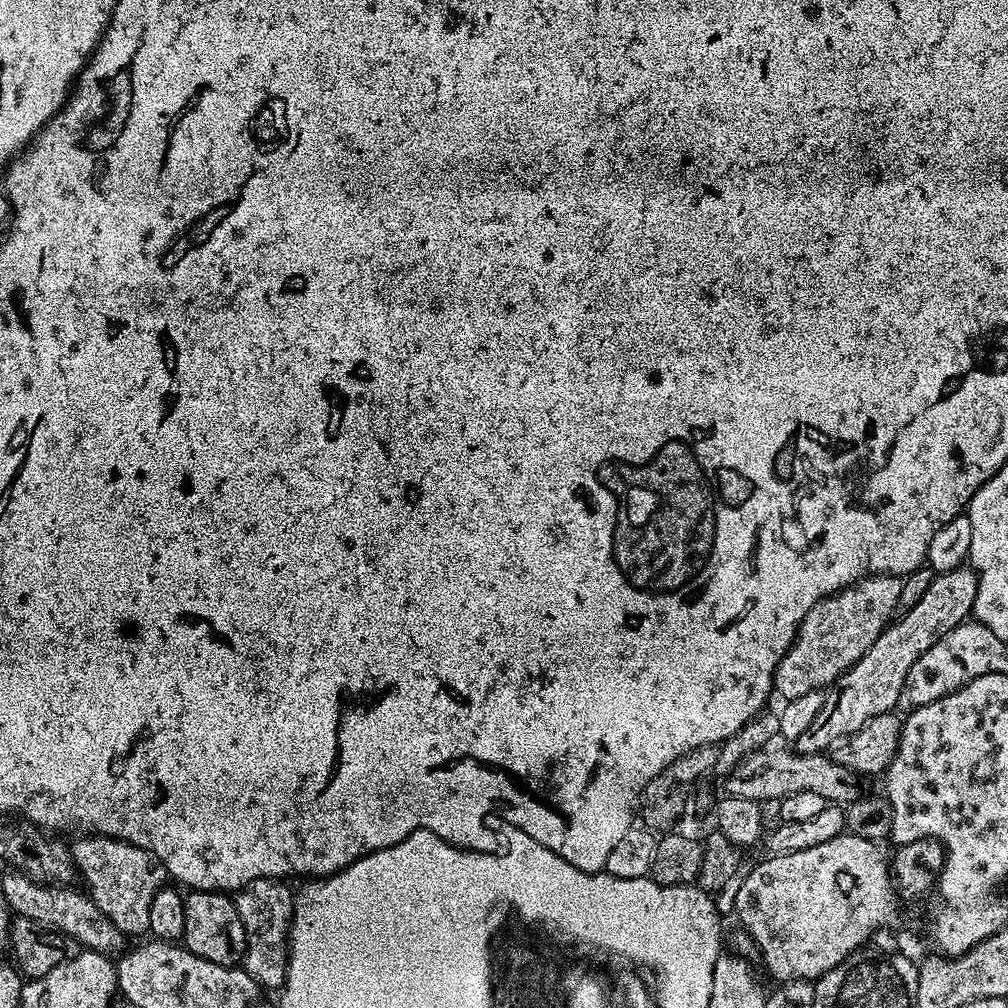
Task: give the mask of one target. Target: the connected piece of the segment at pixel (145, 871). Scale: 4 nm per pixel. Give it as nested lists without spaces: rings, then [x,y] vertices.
[[[88,834],[85,840],[71,845],[72,861],[76,864],[79,879],[84,879],[83,887],[88,897],[118,926],[125,937],[145,935],[148,932],[150,902],[154,894],[169,883],[170,877],[160,859],[142,850],[127,840],[116,840],[113,836]]]

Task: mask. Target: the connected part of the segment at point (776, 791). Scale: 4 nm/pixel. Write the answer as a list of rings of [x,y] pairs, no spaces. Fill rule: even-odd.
[[[780,748],[777,752],[763,750],[750,753],[723,781],[724,792],[729,796],[750,798],[767,802],[779,802],[790,794],[799,794],[801,790],[811,790],[814,794],[822,794],[829,805],[847,806],[861,796],[862,777],[860,773],[842,766],[824,754],[814,752],[797,752]]]

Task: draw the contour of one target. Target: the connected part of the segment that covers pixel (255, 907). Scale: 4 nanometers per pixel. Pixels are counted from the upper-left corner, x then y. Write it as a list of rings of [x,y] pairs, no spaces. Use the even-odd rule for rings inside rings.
[[[258,878],[234,896],[238,918],[242,918],[242,926],[246,930],[246,950],[242,967],[261,989],[283,988],[288,973],[288,937],[292,931],[294,892],[286,885],[284,880]]]

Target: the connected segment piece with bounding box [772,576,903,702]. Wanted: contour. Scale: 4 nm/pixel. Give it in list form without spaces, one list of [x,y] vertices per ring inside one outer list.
[[[866,576],[857,580],[849,588],[843,588],[824,600],[820,600],[806,614],[796,632],[796,641],[786,650],[782,662],[778,662],[772,687],[775,695],[781,696],[781,701],[787,702],[794,698],[802,698],[802,694],[810,694],[810,690],[824,690],[835,684],[847,668],[852,668],[870,646],[883,634],[885,628],[892,623],[894,613],[901,597],[903,579],[898,576]]]

